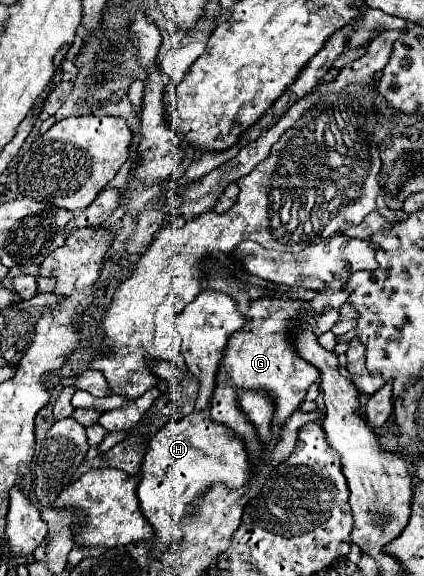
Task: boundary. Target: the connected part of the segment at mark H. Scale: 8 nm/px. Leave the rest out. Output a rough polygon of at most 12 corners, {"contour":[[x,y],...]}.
{"contour":[[208,408],[148,442],[140,508],[160,556],[214,482],[240,488],[246,446]]}

